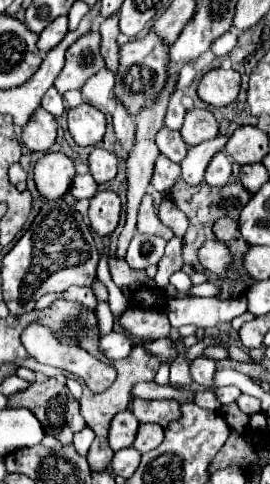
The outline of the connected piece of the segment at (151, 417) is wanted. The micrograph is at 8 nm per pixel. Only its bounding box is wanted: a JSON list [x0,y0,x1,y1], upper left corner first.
[133,399,179,429]

